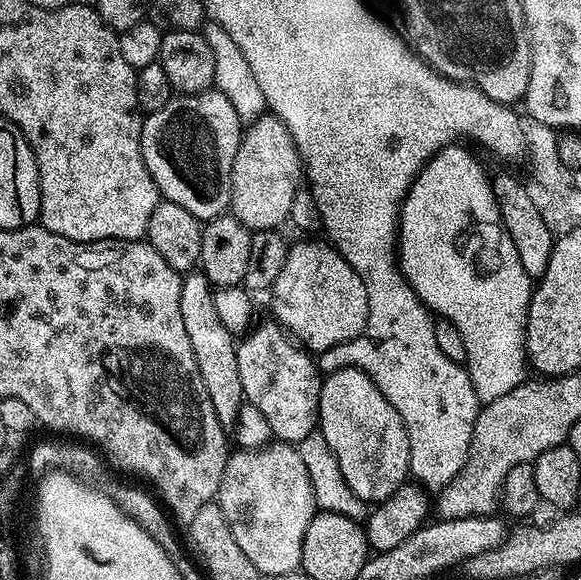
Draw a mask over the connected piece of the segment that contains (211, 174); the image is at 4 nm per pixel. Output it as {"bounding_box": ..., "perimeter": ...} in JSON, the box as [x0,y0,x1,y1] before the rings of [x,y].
{"bounding_box":[142,89,244,221],"perimeter":[[[216,89],[195,95],[179,94],[164,109],[149,112],[142,124],[144,165],[167,203],[188,209],[199,221],[209,221],[230,206],[232,161],[242,140],[244,120],[232,107],[232,101]]]}

